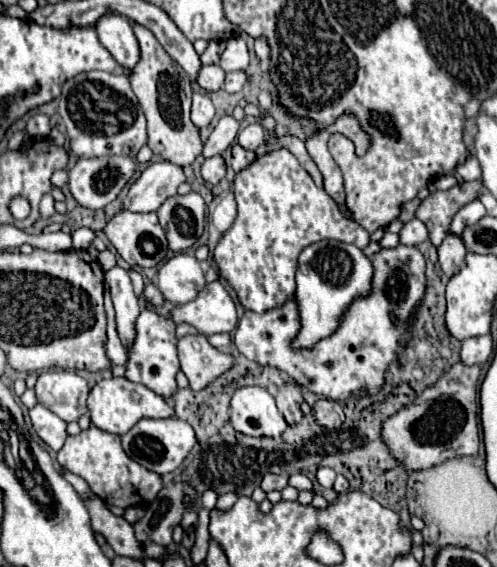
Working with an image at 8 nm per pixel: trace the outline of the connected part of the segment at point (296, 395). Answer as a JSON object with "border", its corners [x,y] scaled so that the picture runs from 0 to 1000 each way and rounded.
{"border":[[[575,677],[567,684],[559,684],[559,695],[555,695],[555,713],[559,713],[559,723],[567,727],[567,734],[575,737],[575,744],[588,751],[588,748],[600,748],[608,741],[608,723],[604,723],[604,713],[612,709],[604,688],[588,677]]]}

